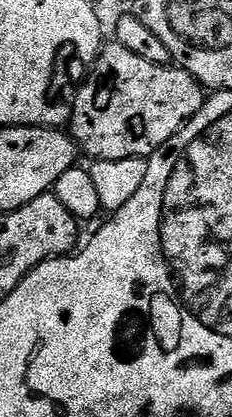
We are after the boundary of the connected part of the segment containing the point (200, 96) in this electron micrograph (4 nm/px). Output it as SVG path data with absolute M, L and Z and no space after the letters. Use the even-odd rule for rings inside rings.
M108 42L90 65L92 73L80 88L76 101L70 104L70 135L81 153L92 156L93 161L121 160L122 158L150 157L160 149L194 114L206 99L205 89L186 69L167 64L146 62L138 54L130 54L126 46Z

